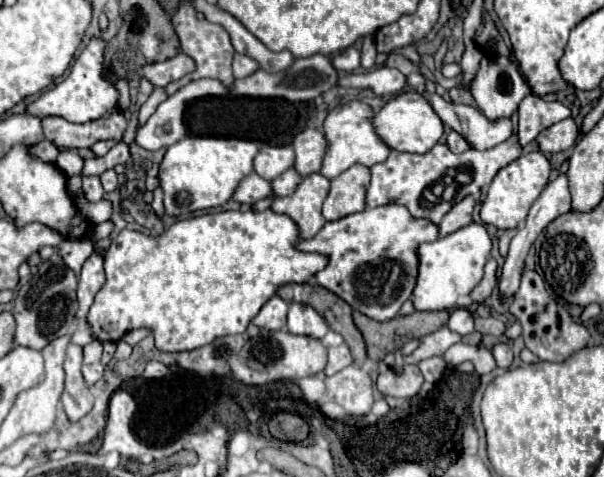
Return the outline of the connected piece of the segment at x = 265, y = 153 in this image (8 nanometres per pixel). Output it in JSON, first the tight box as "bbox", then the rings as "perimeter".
{"bbox":[253,145,295,181],"perimeter":[[[263,145],[253,161],[253,167],[259,177],[271,181],[283,171],[287,171],[293,165],[293,159],[295,159],[295,153],[291,145],[281,145],[281,147]]]}

